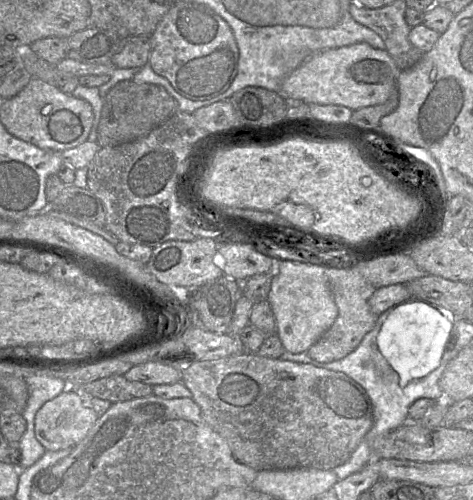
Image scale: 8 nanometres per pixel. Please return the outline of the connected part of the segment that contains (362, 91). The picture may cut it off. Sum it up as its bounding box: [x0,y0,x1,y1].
[276,42,400,111]

